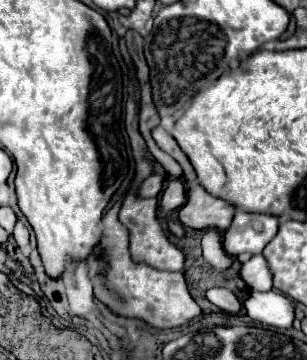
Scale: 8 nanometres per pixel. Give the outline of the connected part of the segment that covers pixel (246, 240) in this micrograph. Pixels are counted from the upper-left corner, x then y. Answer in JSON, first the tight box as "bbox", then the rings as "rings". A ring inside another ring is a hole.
{"bbox":[223,210,279,256],"rings":[[[237,210],[233,216],[233,222],[229,226],[229,230],[223,236],[223,248],[227,254],[231,256],[239,256],[239,254],[261,254],[261,250],[265,248],[265,244],[277,234],[277,226],[279,220],[275,216],[267,216],[267,214],[247,214]]]}

